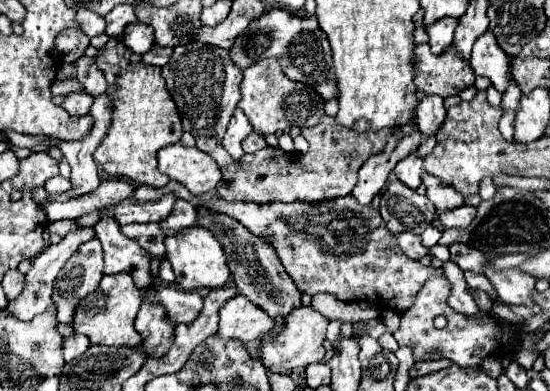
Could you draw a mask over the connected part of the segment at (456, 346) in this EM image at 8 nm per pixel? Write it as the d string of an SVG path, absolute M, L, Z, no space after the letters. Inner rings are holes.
M446 275L428 279L420 289L414 305L402 313L400 329L394 333L398 345L410 347L416 361L422 361L430 351L438 351L442 359L448 359L460 367L480 367L480 363L486 357L514 355L514 345L518 341L518 331L522 329L522 323L510 323L494 317L478 319L460 315L446 303L448 295L450 295L450 281L446 279ZM436 315L444 315L448 319L448 325L444 329L434 327Z

